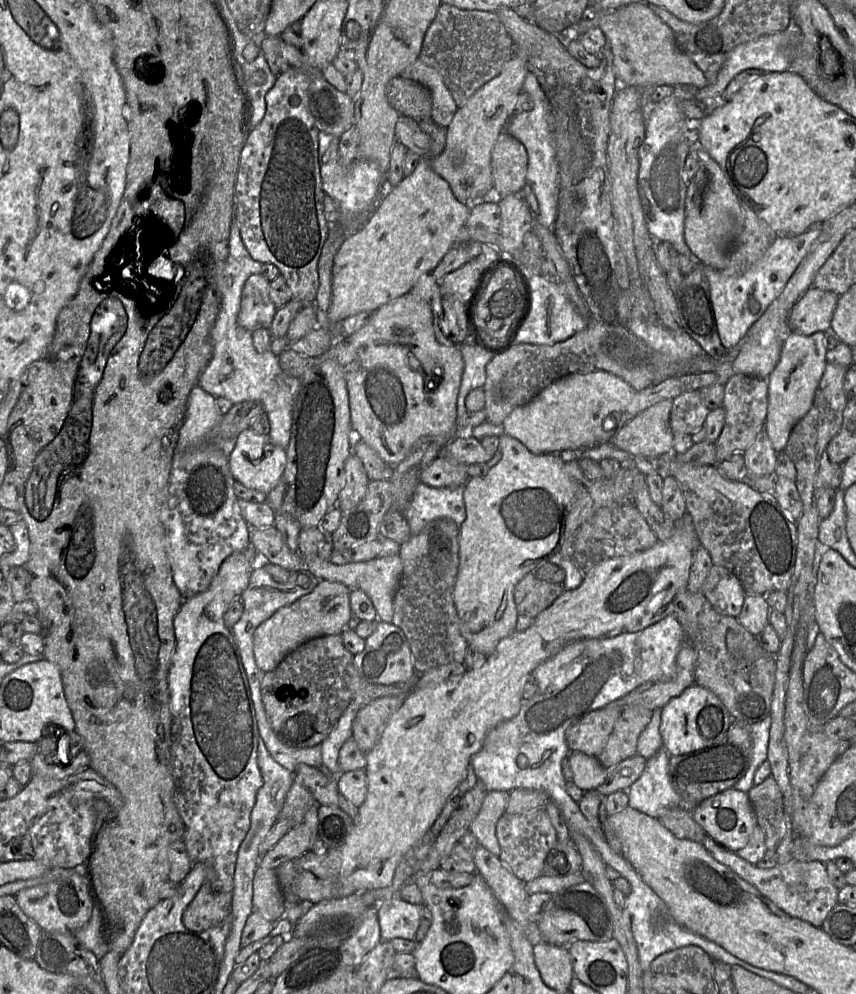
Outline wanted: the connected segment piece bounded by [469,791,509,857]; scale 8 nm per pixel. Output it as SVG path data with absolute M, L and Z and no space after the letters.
M487 791L480 811L469 829L477 841L497 857L500 854L500 847L496 837L496 824L505 813L508 794L503 791Z

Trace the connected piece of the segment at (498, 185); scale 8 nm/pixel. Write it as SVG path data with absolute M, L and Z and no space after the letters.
M502 132L491 153L494 189L498 197L519 194L526 185L528 154L525 146Z

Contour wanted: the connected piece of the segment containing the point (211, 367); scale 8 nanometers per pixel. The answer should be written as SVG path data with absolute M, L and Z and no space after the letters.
M233 219L229 239L229 255L218 276L220 309L211 331L213 357L201 373L198 386L215 398L225 398L233 404L259 401L263 405L270 424L268 437L271 442L286 450L291 436L292 410L300 381L287 375L279 365L278 355L271 351L260 353L252 342L251 331L238 323L241 295L246 280L262 271L263 263L249 254L240 232L238 222Z

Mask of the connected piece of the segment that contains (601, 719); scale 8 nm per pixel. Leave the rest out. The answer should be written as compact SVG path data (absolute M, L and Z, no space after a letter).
M604 706L583 716L566 730L565 739L569 750L597 757L622 712L622 708Z

